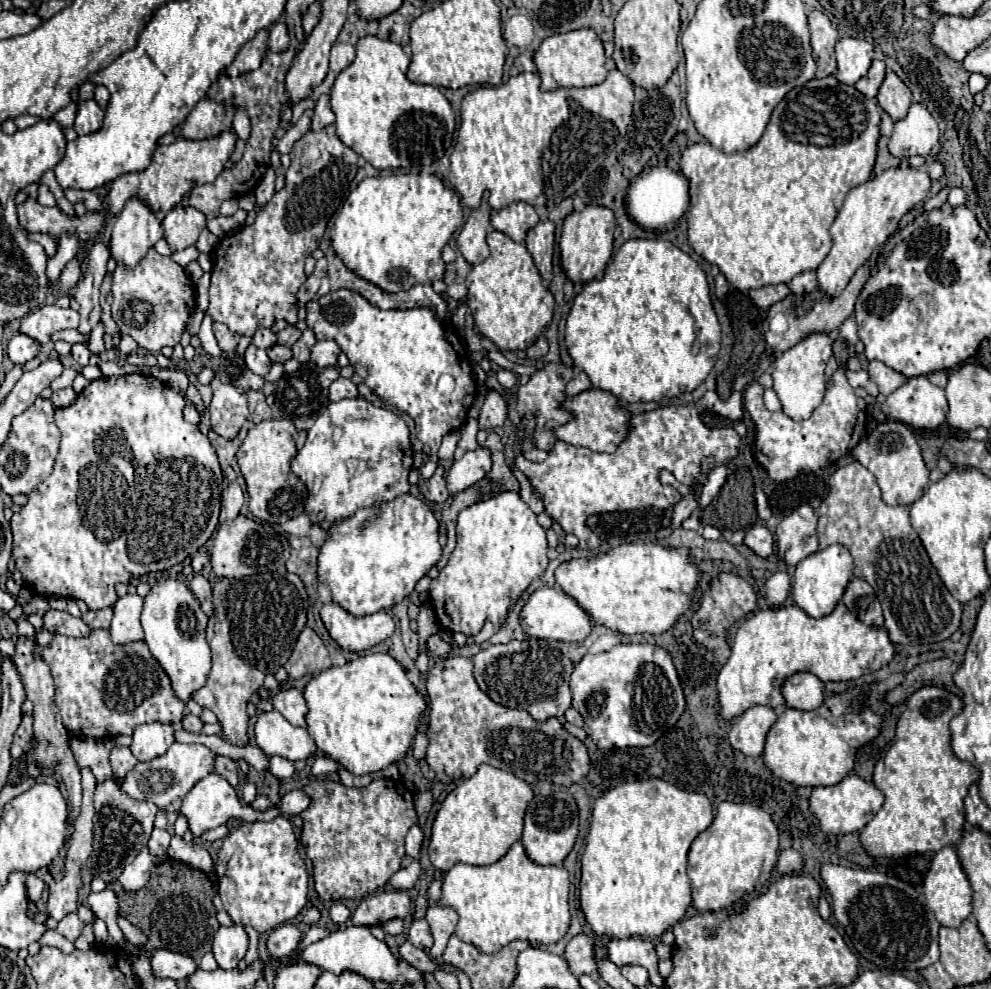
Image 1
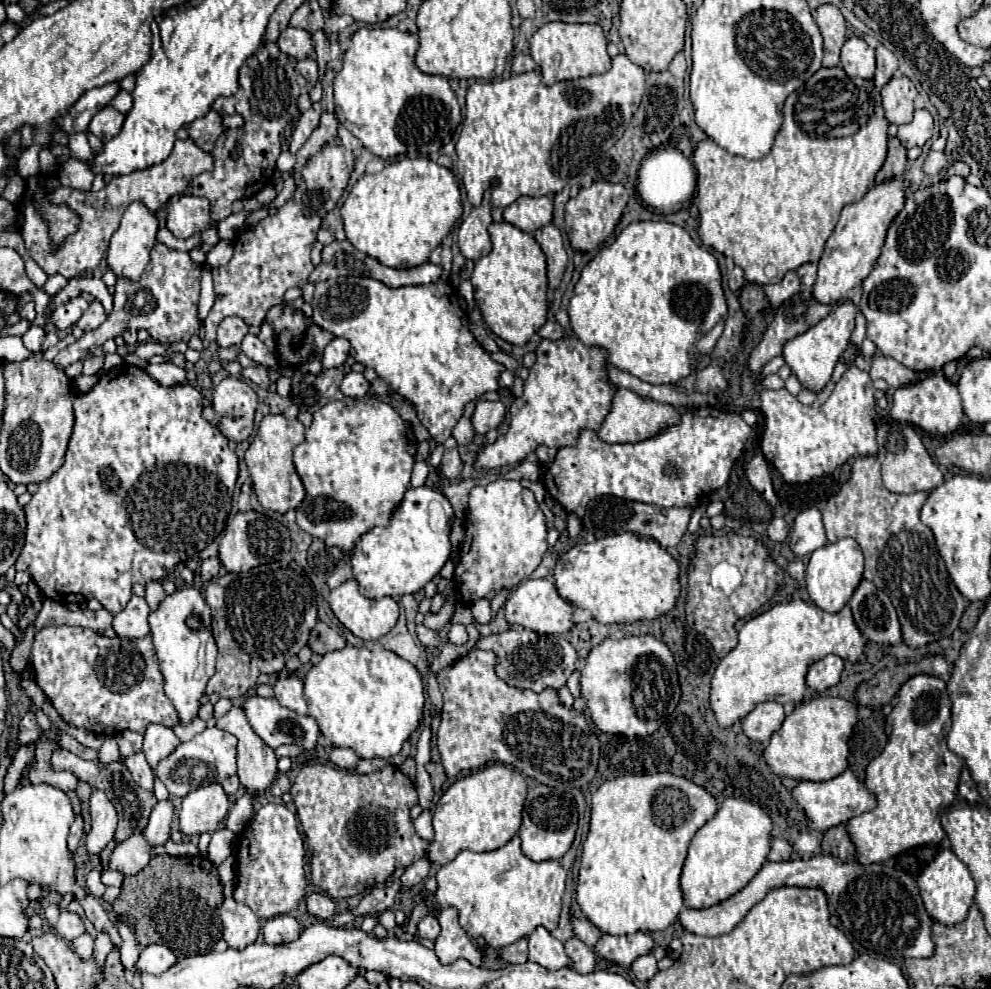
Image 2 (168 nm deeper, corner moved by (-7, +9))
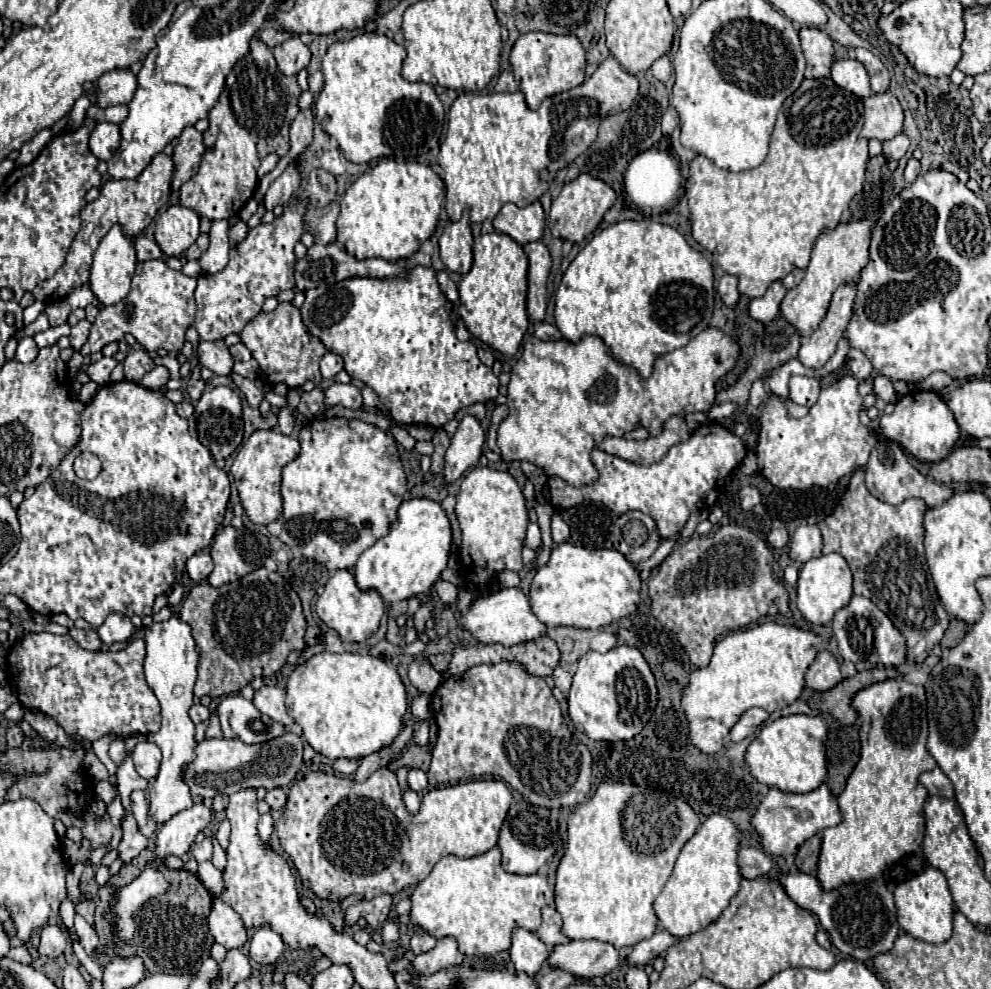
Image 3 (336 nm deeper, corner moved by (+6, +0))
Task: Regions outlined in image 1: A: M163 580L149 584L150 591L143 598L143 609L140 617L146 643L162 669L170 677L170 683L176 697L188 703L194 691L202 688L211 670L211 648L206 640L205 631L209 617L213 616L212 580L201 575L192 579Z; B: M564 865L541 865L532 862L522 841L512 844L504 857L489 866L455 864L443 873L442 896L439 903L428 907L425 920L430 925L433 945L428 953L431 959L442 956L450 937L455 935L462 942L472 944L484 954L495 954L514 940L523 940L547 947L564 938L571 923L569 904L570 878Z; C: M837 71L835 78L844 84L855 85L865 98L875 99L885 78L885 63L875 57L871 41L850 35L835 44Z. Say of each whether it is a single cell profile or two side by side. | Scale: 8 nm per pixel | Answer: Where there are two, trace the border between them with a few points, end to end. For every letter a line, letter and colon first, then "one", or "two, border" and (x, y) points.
A: two, border (187, 581), (189, 589), (199, 601), (200, 608), (208, 617)
B: two, border (438, 904), (449, 905), (457, 913), (458, 921), (455, 925), (455, 934)
C: two, border (874, 56), (867, 71), (855, 85)

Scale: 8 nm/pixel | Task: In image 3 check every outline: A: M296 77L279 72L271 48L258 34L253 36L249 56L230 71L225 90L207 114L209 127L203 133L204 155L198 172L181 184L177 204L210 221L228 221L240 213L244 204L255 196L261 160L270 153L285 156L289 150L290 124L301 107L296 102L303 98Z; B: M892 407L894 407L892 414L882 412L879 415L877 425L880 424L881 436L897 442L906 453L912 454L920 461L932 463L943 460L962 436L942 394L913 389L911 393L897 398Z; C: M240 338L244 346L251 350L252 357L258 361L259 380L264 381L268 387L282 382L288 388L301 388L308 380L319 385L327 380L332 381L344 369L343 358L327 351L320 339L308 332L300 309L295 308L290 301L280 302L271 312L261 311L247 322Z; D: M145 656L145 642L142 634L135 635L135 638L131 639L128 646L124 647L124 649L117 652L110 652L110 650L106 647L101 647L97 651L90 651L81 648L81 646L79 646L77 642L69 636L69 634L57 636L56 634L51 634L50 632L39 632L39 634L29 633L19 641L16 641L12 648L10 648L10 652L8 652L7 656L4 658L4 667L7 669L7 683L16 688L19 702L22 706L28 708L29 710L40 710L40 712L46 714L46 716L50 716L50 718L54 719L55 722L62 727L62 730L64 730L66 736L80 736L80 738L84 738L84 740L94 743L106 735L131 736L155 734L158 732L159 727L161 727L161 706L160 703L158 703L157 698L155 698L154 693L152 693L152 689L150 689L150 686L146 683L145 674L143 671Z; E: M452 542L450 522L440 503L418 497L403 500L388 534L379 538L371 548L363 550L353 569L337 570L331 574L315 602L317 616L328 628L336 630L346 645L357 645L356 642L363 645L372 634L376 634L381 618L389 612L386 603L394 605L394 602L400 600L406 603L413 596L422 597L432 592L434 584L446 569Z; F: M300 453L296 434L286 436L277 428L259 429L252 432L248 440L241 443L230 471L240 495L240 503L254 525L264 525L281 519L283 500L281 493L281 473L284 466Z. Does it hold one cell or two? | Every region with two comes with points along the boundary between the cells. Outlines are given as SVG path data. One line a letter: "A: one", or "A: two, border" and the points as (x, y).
A: one
B: one
C: two, border (326, 350), (318, 363), (321, 377), (324, 380)
D: one
E: two, border (351, 570), (355, 584), (360, 589), (364, 591), (374, 590), (386, 602)
F: one

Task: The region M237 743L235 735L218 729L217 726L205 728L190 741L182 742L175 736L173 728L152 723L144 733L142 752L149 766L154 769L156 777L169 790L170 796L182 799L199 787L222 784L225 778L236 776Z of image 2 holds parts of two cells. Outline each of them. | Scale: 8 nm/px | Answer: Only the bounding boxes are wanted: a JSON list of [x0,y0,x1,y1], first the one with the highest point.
[[142,723,181,769],[154,726,237,799]]

